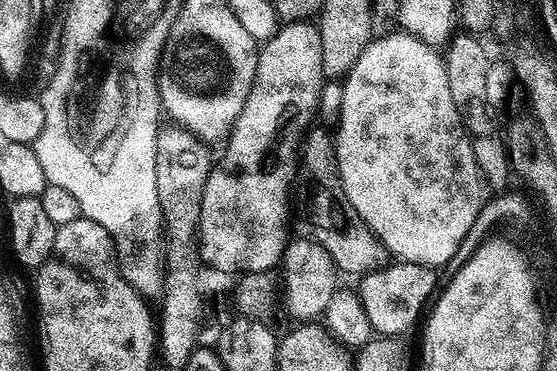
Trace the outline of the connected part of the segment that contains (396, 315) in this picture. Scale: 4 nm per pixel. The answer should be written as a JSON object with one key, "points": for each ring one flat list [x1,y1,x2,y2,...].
{"points":[[396,260,394,263,384,265,382,269,362,274,358,278,357,292,365,315,369,315,372,330,384,337,407,335,403,333,414,327,419,316,419,320,424,316,436,292,435,273,436,270,432,266]]}

